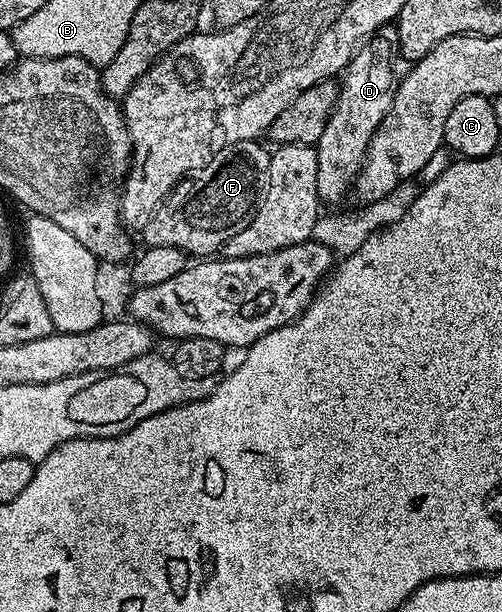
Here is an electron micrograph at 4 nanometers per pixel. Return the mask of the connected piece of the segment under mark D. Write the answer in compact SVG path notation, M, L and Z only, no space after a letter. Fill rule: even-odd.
M391 24L381 26L372 37L367 38L354 53L354 59L346 65L340 78L334 111L316 143L316 192L319 203L338 202L345 194L351 193L372 136L376 128L380 128L384 116L388 116L388 108L392 108L396 89L394 58L398 57L398 28Z

